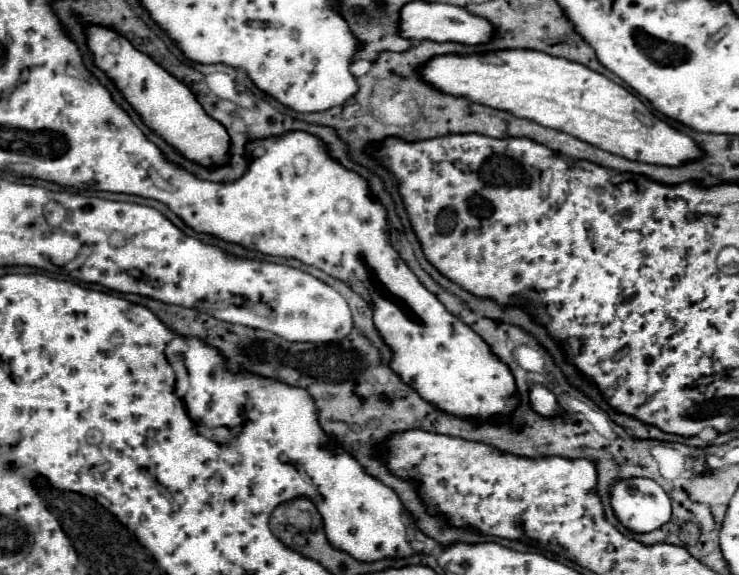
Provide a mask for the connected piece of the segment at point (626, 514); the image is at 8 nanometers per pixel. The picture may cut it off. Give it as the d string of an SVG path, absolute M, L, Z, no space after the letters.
M638 478L634 484L616 484L612 488L612 508L618 520L636 534L652 532L670 520L670 498L660 484L648 478Z

